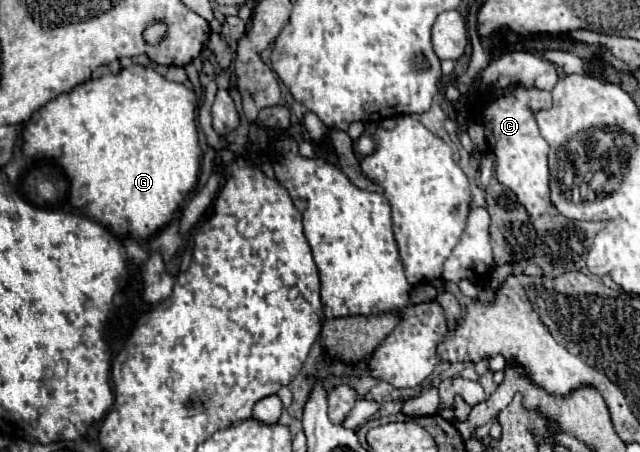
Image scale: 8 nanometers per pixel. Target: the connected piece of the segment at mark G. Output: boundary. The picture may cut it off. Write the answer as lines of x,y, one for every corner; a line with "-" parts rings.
132,65
128,69
122,69
118,75
104,75
100,79
96,79
96,81
82,83
82,85
74,87
70,93
64,93
64,95
56,97
54,101
50,101
48,105
44,105
24,125
24,147
22,147
22,151
26,155
46,155
46,157
52,157
64,169
64,173
66,173
66,177
70,181
70,203
76,209
80,209
84,215
92,217
94,221
104,223
114,233
120,233
120,235
126,235
128,233
132,239
140,241
140,239
146,239
146,237
154,235
164,225
168,225
174,219
174,215
180,209
180,205
190,195
190,191
194,189
194,185
196,185
202,149
200,149
200,143
198,143
198,133
196,133
196,123
194,123
194,117
196,117
194,115
194,109
196,109
196,95
194,95
192,89
184,87
182,83
166,81
154,69
146,69
146,67
140,67
140,65

